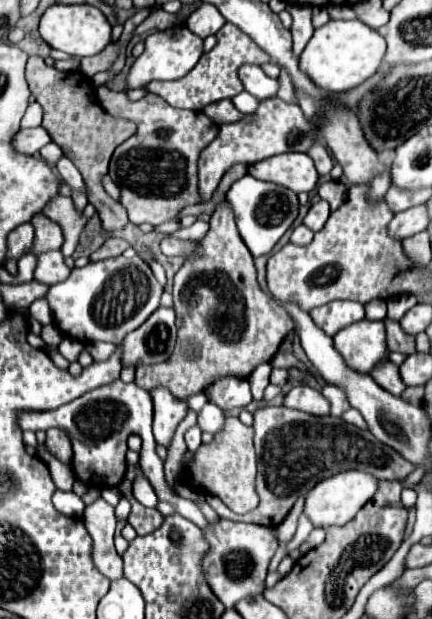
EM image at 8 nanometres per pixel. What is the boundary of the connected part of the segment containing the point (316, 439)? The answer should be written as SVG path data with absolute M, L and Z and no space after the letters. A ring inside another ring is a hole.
M266 406L254 412L254 446L258 456L256 492L260 496L260 504L256 510L240 516L228 510L216 496L206 494L206 502L220 518L274 528L288 516L300 494L328 478L328 474L336 474L336 470L372 470L380 480L404 480L416 470L412 462L402 458L394 448L376 440L368 430L350 426L340 418L320 418L284 406Z

